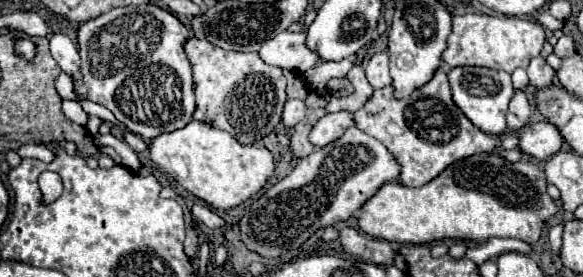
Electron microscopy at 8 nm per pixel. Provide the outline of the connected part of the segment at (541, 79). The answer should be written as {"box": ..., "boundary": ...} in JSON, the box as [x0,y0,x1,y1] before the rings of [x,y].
{"box":[527,56,555,88],"boundary":[[[541,56],[531,60],[527,74],[529,74],[533,88],[547,88],[553,84],[553,78],[555,78],[555,70],[549,64],[545,64],[545,60]]]}

